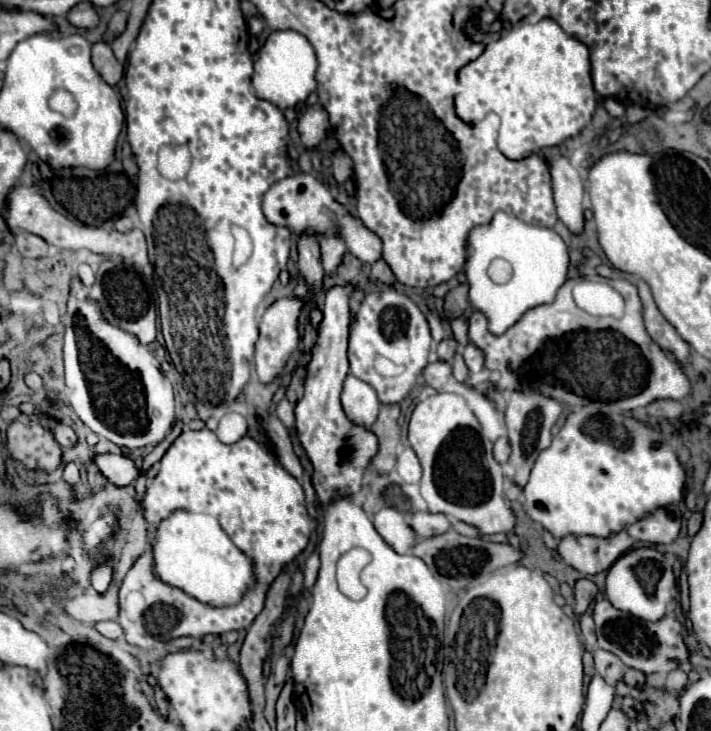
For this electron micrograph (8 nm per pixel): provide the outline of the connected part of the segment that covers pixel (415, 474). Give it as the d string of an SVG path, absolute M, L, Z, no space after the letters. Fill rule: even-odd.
M406 447L400 455L398 455L398 465L396 465L400 477L406 481L406 483L418 483L420 477L422 477L422 467L420 467L420 461L414 453L412 447Z

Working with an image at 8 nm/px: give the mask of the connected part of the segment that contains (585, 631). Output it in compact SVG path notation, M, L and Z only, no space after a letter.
M582 613L582 615L578 617L578 621L580 621L580 629L582 629L582 635L584 635L586 645L588 645L590 649L594 649L594 647L596 647L596 635L594 635L594 619L592 619L592 615Z

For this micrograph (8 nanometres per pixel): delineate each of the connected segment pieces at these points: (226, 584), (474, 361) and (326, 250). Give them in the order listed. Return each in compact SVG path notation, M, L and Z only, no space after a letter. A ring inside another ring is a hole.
M174 511L162 519L152 545L154 575L170 587L182 589L186 595L210 607L236 605L254 585L254 561L244 555L220 523L212 515Z
M472 341L466 343L462 355L464 355L464 361L466 361L470 373L478 373L484 367L484 353Z
M322 235L320 237L320 251L322 251L324 271L334 273L344 251L346 251L346 243L340 235Z

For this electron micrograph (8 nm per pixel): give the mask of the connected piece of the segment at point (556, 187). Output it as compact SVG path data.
M558 157L554 163L550 163L550 175L552 175L552 191L554 191L554 201L560 221L572 233L582 231L584 185L578 169L574 169L566 157Z

